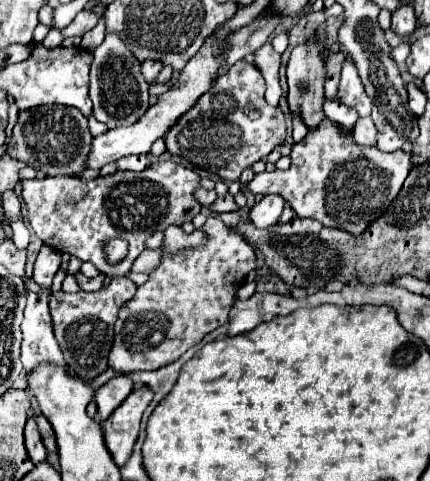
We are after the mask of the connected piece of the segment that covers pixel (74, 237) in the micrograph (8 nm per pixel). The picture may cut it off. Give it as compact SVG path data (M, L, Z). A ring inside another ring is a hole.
M164 161L150 165L140 173L116 171L92 181L80 181L78 177L28 179L22 181L22 199L28 207L30 225L44 245L82 261L92 261L98 271L110 277L122 277L130 271L132 261L144 251L144 243L152 233L192 221L200 213L202 205L194 197L196 189L200 189L200 175L196 171L180 163ZM108 239L128 241L128 253L116 265L106 259Z

